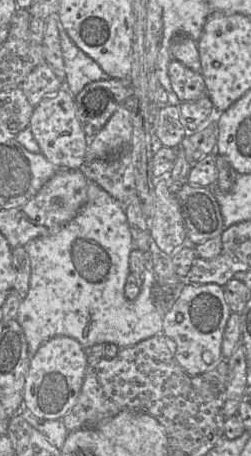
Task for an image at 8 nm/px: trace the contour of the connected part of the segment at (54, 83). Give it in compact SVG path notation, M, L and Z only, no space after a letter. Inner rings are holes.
M47 62L38 65L21 84L29 103L34 107L45 95L55 94L62 87L66 87L65 80L59 78Z

